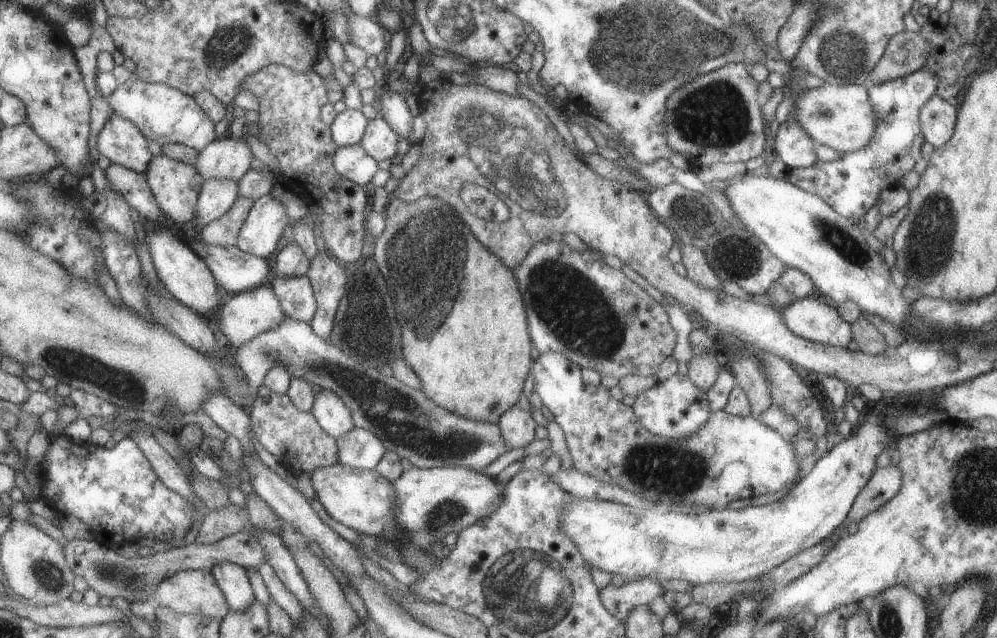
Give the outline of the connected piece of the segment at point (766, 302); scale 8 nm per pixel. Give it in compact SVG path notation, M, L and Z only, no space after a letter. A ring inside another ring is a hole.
M765 293L762 295L749 296L751 296L751 301L777 311L781 315L785 326L788 326L788 329L793 332L793 334L801 338L824 345L843 348L845 348L846 344L852 339L850 324L846 323L845 320L838 315L835 307L833 308L827 303L821 303L816 297L805 297L801 300L794 300L785 306L778 307L770 301L770 298Z

